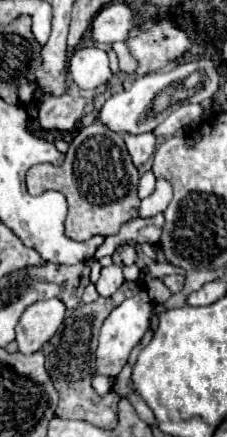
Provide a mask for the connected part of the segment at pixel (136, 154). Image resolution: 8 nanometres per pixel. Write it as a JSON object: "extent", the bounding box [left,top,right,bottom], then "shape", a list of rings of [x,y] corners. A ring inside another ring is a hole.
{"extent":[123,132,157,166],"shape":[[[145,132],[145,134],[123,134],[123,140],[127,144],[127,150],[133,158],[135,166],[141,166],[143,162],[147,162],[149,156],[153,156],[155,148],[157,148],[157,138],[153,136],[153,132]]]}

